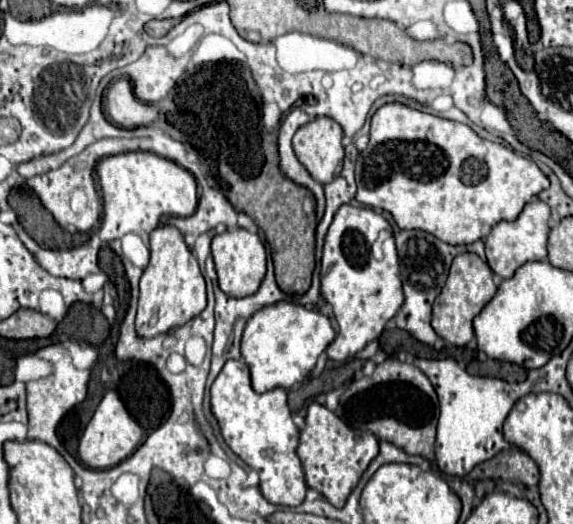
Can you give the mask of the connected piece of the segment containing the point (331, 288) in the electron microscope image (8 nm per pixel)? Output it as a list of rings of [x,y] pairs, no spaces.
[[[341,205],[339,209],[337,209],[337,213],[335,213],[335,217],[333,217],[333,223],[329,225],[329,231],[327,231],[327,235],[325,235],[325,245],[323,245],[323,257],[321,257],[321,273],[319,273],[319,279],[321,279],[321,297],[331,305],[331,309],[333,309],[333,321],[335,321],[335,325],[337,325],[337,337],[333,339],[333,343],[327,347],[327,357],[329,359],[333,359],[333,361],[343,361],[343,359],[347,359],[347,357],[353,357],[357,351],[361,351],[369,341],[373,341],[373,339],[377,339],[379,335],[381,335],[381,331],[385,329],[385,323],[399,311],[399,307],[403,305],[403,289],[401,289],[401,279],[399,279],[399,263],[397,263],[397,251],[395,251],[395,241],[393,239],[389,239],[389,241],[385,241],[383,243],[383,257],[381,259],[375,259],[373,255],[371,255],[371,245],[375,243],[375,239],[377,239],[377,235],[379,235],[379,231],[383,231],[383,229],[389,229],[389,233],[391,233],[391,225],[379,215],[379,213],[375,213],[373,209],[369,209],[369,207],[353,207],[353,205]]]

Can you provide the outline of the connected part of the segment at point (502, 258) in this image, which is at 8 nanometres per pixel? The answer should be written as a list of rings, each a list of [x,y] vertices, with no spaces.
[[[535,199],[529,201],[515,221],[501,221],[491,229],[485,237],[487,263],[493,273],[507,279],[527,261],[543,261],[547,259],[547,235],[549,235],[549,205]]]

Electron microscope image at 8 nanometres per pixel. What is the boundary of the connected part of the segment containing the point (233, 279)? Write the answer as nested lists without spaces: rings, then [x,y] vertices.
[[[227,229],[223,235],[215,235],[211,243],[211,255],[215,261],[217,281],[225,295],[229,297],[247,297],[253,295],[263,277],[265,277],[265,245],[259,241],[255,233],[249,233],[247,229]]]

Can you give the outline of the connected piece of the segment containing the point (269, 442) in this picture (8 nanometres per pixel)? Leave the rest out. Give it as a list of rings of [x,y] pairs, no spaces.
[[[229,359],[211,385],[211,411],[229,449],[259,473],[263,497],[281,507],[301,505],[307,485],[301,461],[295,453],[299,445],[299,429],[293,423],[287,393],[283,389],[271,389],[263,395],[255,393],[245,361]]]

